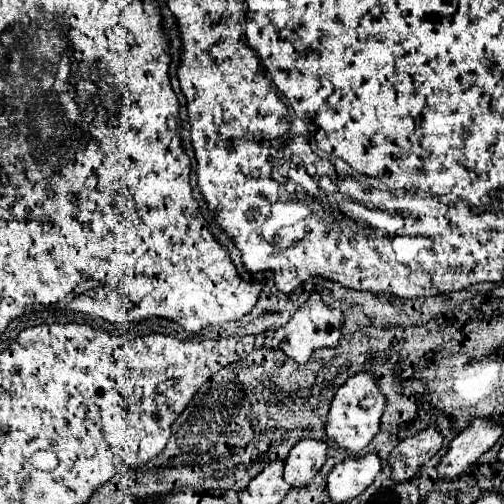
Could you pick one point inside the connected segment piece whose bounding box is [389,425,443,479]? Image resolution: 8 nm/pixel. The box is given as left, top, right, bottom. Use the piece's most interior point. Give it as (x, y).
(421, 447)

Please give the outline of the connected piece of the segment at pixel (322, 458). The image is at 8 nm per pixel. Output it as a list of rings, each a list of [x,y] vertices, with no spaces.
[[[301,439],[285,461],[285,477],[293,487],[307,485],[327,461],[327,443],[317,439]]]

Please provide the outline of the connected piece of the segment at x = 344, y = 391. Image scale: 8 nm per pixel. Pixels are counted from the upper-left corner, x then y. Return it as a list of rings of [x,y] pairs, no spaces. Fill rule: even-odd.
[[[369,371],[357,373],[353,377],[349,377],[335,393],[335,399],[331,403],[331,411],[329,411],[329,421],[327,421],[327,437],[333,439],[337,443],[337,447],[341,449],[349,449],[353,453],[365,449],[371,439],[379,433],[379,425],[381,425],[381,415],[385,411],[385,395],[381,393],[379,385],[377,385],[377,377]]]

